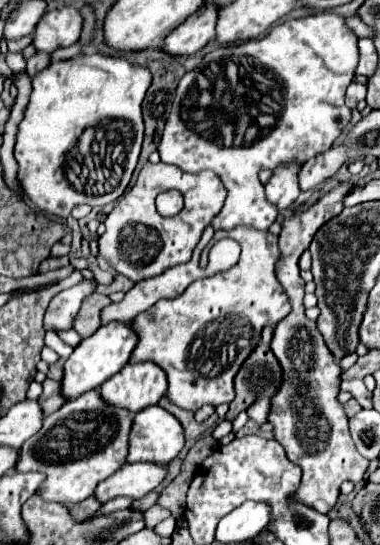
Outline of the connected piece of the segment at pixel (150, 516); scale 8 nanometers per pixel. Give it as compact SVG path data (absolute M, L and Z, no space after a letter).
M155 505L155 507L151 507L149 511L145 511L143 515L145 515L145 523L147 523L147 527L151 527L151 529L153 529L159 521L167 519L171 513L169 513L169 509L163 509L163 507Z

